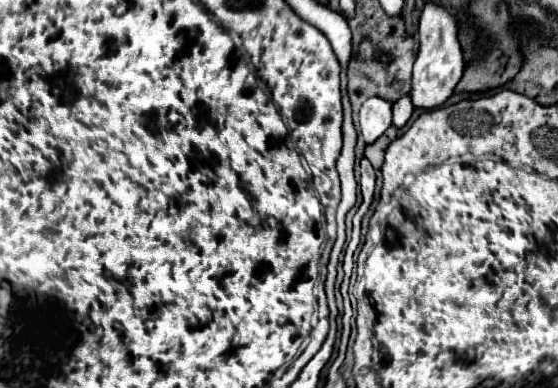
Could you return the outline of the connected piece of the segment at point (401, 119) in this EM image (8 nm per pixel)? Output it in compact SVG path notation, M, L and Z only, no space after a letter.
M402 95L394 105L392 105L392 123L396 125L396 127L404 127L404 123L410 119L410 115L412 115L412 111L414 111L414 105L412 105L412 99L410 99L410 95Z

